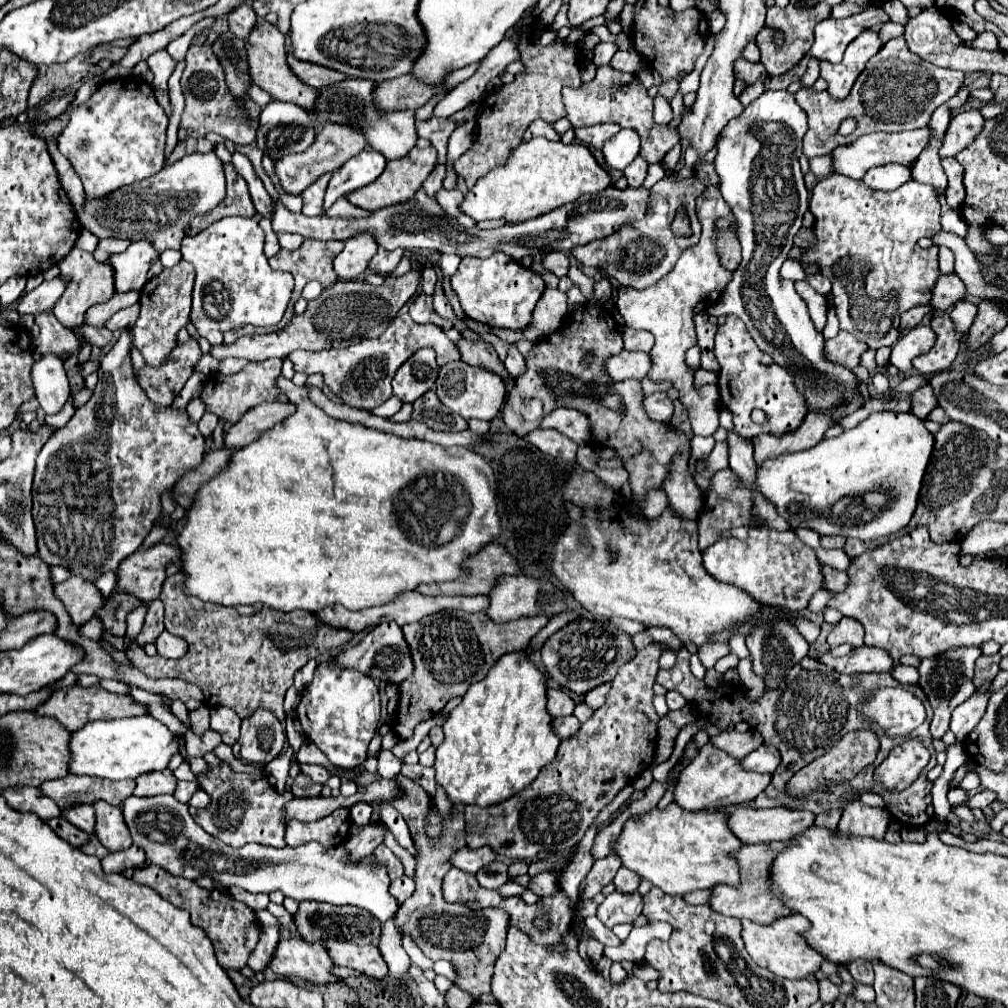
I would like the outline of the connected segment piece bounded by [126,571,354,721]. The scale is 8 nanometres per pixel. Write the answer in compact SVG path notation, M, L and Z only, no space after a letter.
M182 571L168 577L160 599L166 607L166 629L188 641L188 653L180 659L164 659L160 655L146 655L142 647L128 647L126 655L150 679L186 679L202 689L208 707L226 705L242 719L248 719L258 709L270 709L274 717L284 721L282 701L294 673L310 659L318 659L354 637L354 631L336 629L308 611L282 613L262 607L256 615L240 617L234 607L206 603L200 597L188 595L184 583L186 575Z

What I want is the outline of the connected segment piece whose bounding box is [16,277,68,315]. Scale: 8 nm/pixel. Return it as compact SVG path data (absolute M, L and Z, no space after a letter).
M54 277L50 281L42 281L40 287L36 287L34 291L22 295L20 303L18 303L18 313L26 315L26 313L40 313L40 311L50 311L56 301L62 297L64 289L66 289L66 281L62 277Z

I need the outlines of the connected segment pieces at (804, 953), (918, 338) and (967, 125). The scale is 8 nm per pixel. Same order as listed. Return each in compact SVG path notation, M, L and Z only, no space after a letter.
M800 913L782 917L772 925L758 925L758 923L752 923L750 919L742 919L742 939L744 939L746 951L756 961L756 965L770 969L778 977L804 979L808 975L814 975L824 963L824 955L814 951L804 939L804 931L808 927L810 927L810 921Z
M918 325L910 331L906 331L892 347L892 355L890 355L890 363L900 371L900 373L906 373L906 371L912 371L914 365L912 365L912 359L922 355L922 353L928 353L932 347L934 347L934 341L936 341L936 335L934 331L928 327L928 325Z
M970 109L964 113L958 113L950 125L948 131L942 137L942 147L940 147L940 157L954 157L958 151L962 151L984 127L984 117L978 109Z

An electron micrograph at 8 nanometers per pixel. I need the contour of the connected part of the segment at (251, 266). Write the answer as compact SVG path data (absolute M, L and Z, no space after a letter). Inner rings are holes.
M258 217L220 219L200 233L184 237L182 257L196 269L190 321L196 325L198 333L212 345L220 345L222 335L234 327L242 327L248 323L254 327L270 327L280 323L280 319L284 317L294 289L294 277L286 271L274 271L268 265L268 259L264 255L264 231L258 227ZM212 281L220 281L230 293L232 307L222 319L210 319L202 309L204 287Z

